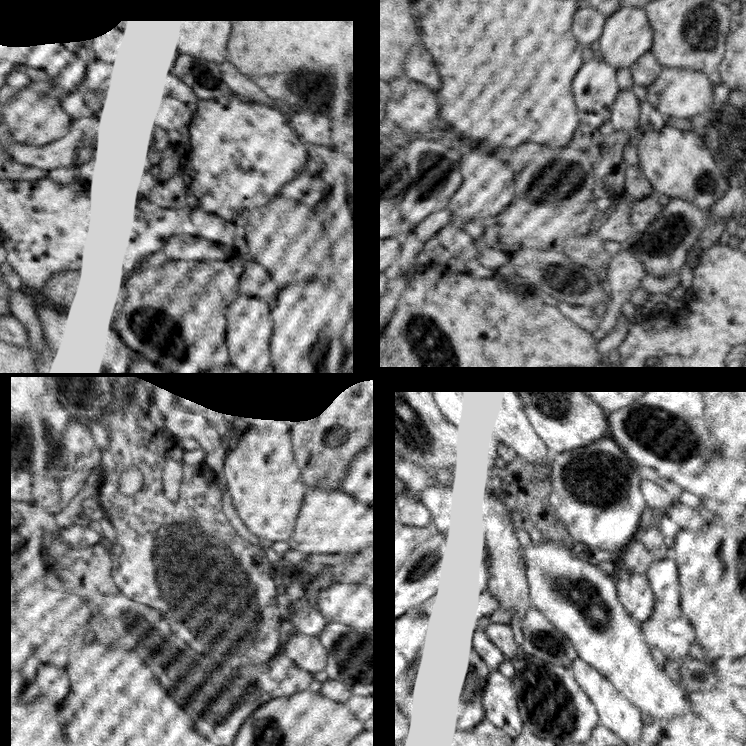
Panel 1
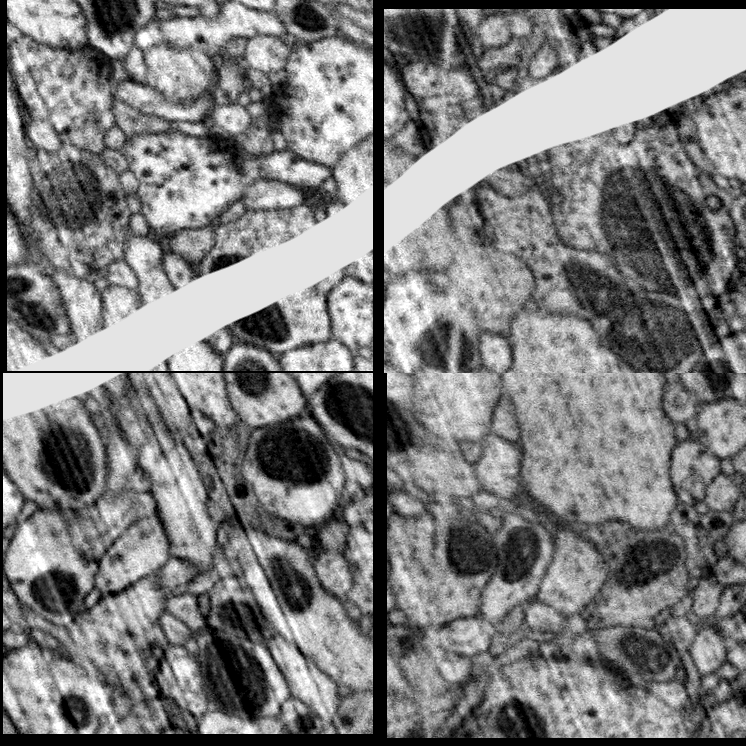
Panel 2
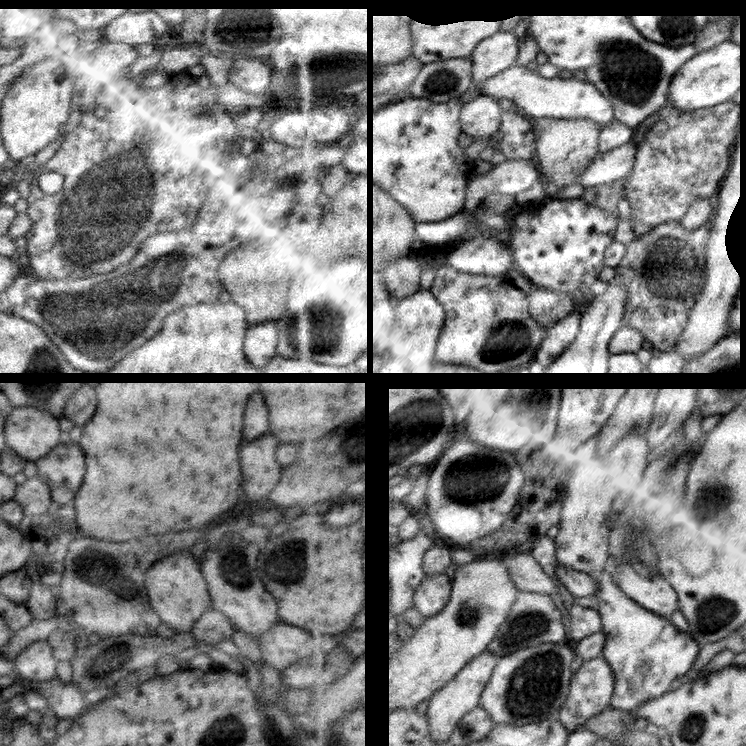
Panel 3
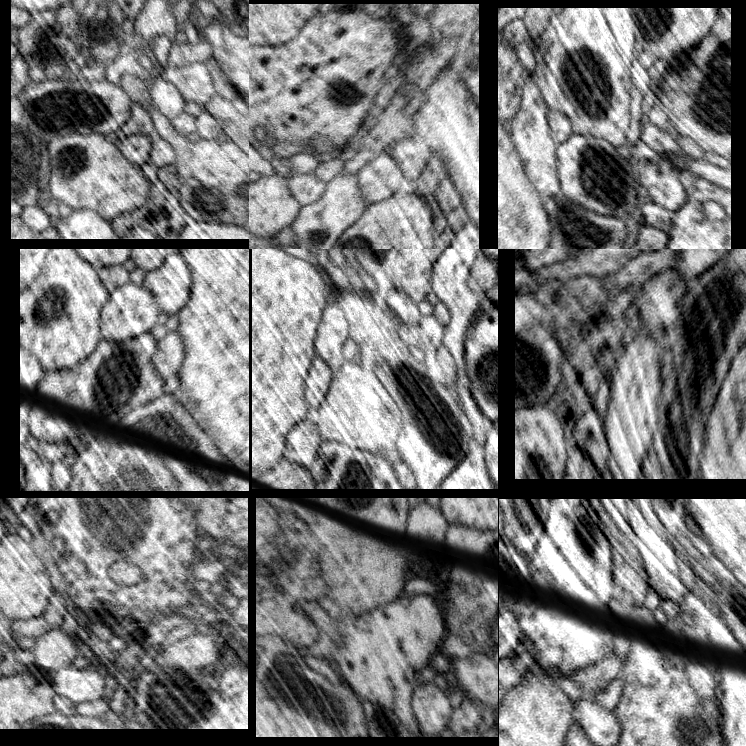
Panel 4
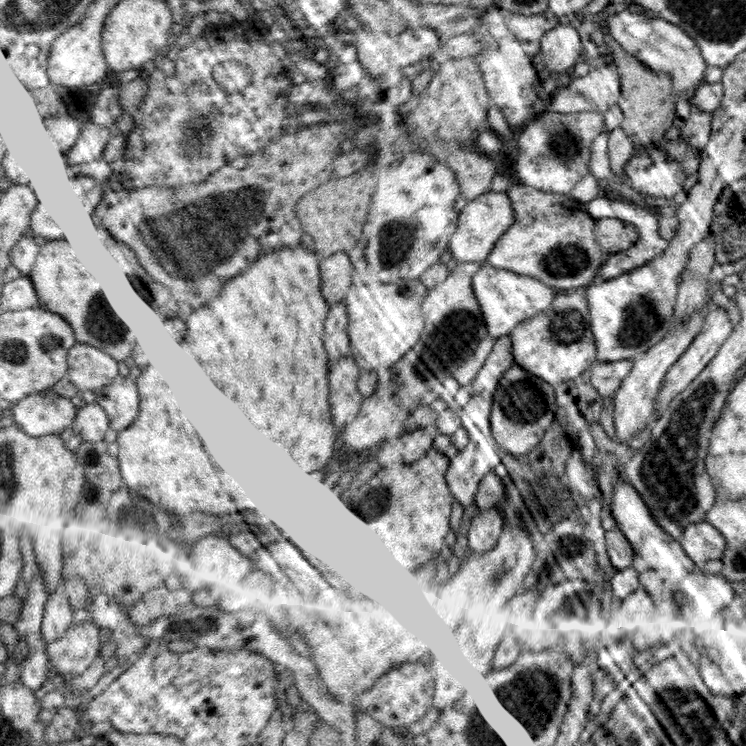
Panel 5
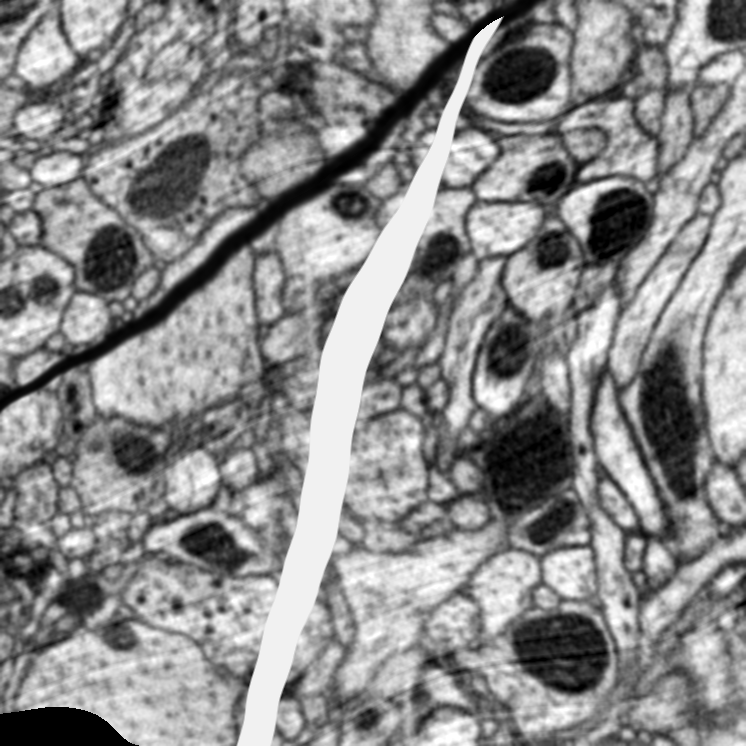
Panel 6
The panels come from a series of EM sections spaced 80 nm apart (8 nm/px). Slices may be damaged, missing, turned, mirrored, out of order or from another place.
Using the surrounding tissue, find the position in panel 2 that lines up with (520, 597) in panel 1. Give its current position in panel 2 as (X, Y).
(209, 570)

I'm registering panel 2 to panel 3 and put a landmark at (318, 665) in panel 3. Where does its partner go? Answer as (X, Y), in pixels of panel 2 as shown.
(432, 658)

